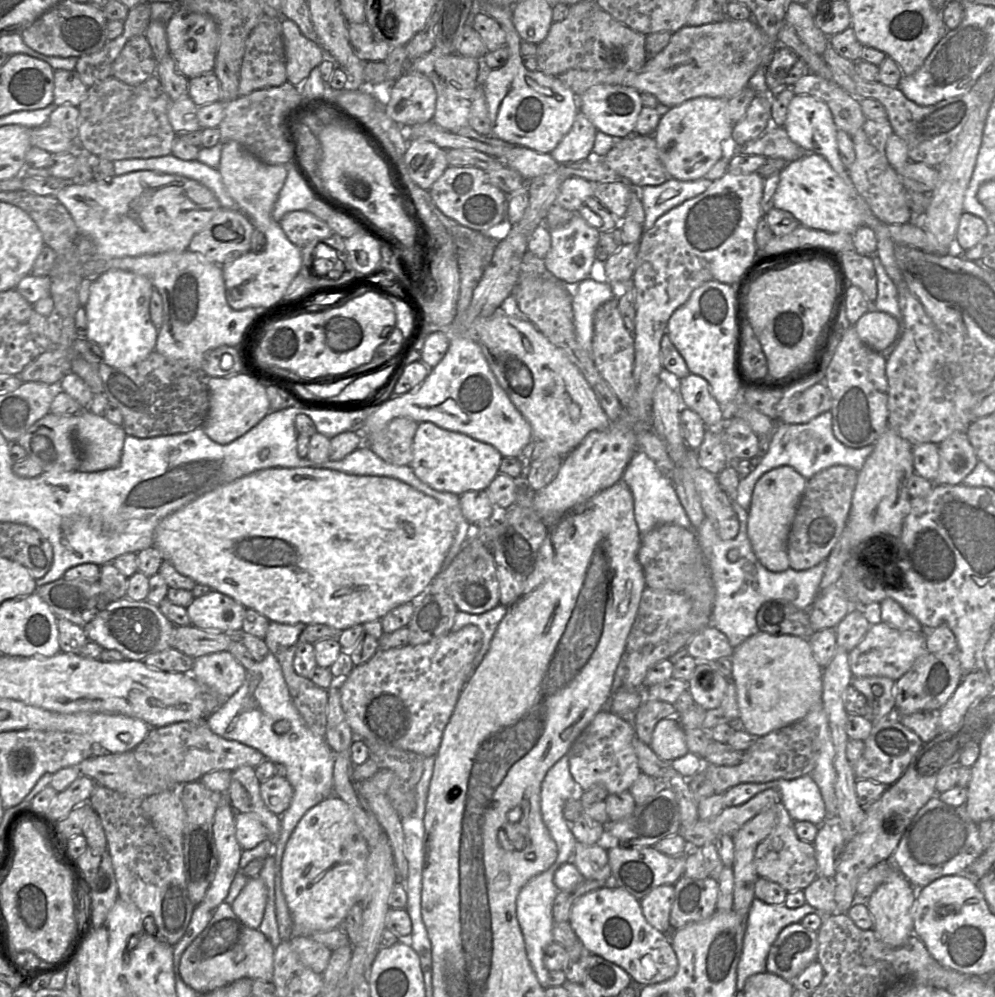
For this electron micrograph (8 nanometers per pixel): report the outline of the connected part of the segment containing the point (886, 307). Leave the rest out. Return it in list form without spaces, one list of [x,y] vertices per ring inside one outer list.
[[[872,255],[873,265],[877,276],[877,298],[871,303],[871,308],[892,315],[899,323],[899,330],[893,343],[881,354],[886,359],[899,344],[904,333],[904,320],[898,302],[898,289],[885,271],[880,259]]]

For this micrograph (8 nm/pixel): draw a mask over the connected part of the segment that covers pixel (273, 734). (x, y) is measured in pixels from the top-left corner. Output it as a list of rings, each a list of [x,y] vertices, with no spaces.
[[[268,653],[265,658],[256,662],[247,671],[247,678],[242,686],[216,711],[206,719],[208,727],[215,734],[227,740],[234,740],[244,745],[250,746],[260,751],[266,759],[273,763],[283,764],[286,769],[286,779],[291,784],[294,795],[289,808],[281,815],[281,832],[274,843],[274,854],[265,859],[263,867],[259,873],[267,888],[268,897],[262,921],[258,927],[270,943],[276,948],[282,941],[275,913],[275,892],[274,877],[276,872],[281,872],[281,860],[285,845],[295,829],[299,820],[313,806],[333,795],[333,772],[335,764],[335,753],[330,749],[324,737],[315,735],[307,726],[305,720],[295,707],[288,686],[283,676],[281,665],[272,653]]]

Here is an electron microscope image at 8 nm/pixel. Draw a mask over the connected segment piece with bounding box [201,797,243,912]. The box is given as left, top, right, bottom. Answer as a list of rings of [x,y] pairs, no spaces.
[[[225,797],[225,800],[218,806],[214,815],[213,837],[217,850],[217,869],[215,876],[205,894],[205,897],[201,902],[205,904],[212,912],[215,911],[219,904],[225,901],[231,883],[240,869],[239,862],[243,849],[239,846],[235,835],[236,813],[237,812],[233,809],[229,801]]]

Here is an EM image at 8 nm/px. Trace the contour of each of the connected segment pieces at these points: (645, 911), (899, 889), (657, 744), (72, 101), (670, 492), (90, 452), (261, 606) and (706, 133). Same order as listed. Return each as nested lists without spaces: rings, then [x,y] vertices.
[[[661,885],[654,888],[640,900],[642,914],[646,921],[658,931],[670,934],[670,910],[674,900],[673,885]]]
[[[895,871],[866,901],[873,917],[873,930],[883,943],[899,947],[914,934],[913,911],[917,891],[906,877]]]
[[[677,715],[657,722],[649,746],[660,759],[667,762],[678,759],[688,752],[685,732]]]
[[[73,70],[54,71],[54,96],[53,104],[72,105],[78,107],[86,97],[88,88],[80,80],[78,73]]]
[[[635,452],[625,468],[621,480],[629,487],[633,495],[635,520],[641,539],[649,531],[663,524],[675,524],[693,529],[672,481],[659,471],[654,461],[644,452]]]
[[[82,409],[75,430],[75,440],[81,454],[77,470],[97,472],[117,467],[126,435],[122,426]]]
[[[271,467],[254,471],[230,483],[216,487],[164,518],[157,526],[153,546],[182,575],[197,584],[209,586],[264,615],[270,621],[282,624],[324,624],[337,630],[354,625],[381,620],[389,611],[408,603],[416,602],[418,595],[442,571],[442,563],[453,543],[456,523],[452,520],[447,505],[428,496],[410,485],[385,476],[350,475],[340,471],[296,467]]]
[[[697,97],[664,113],[653,134],[660,160],[671,178],[693,181],[704,178],[725,155],[733,123],[728,116],[728,99]]]

